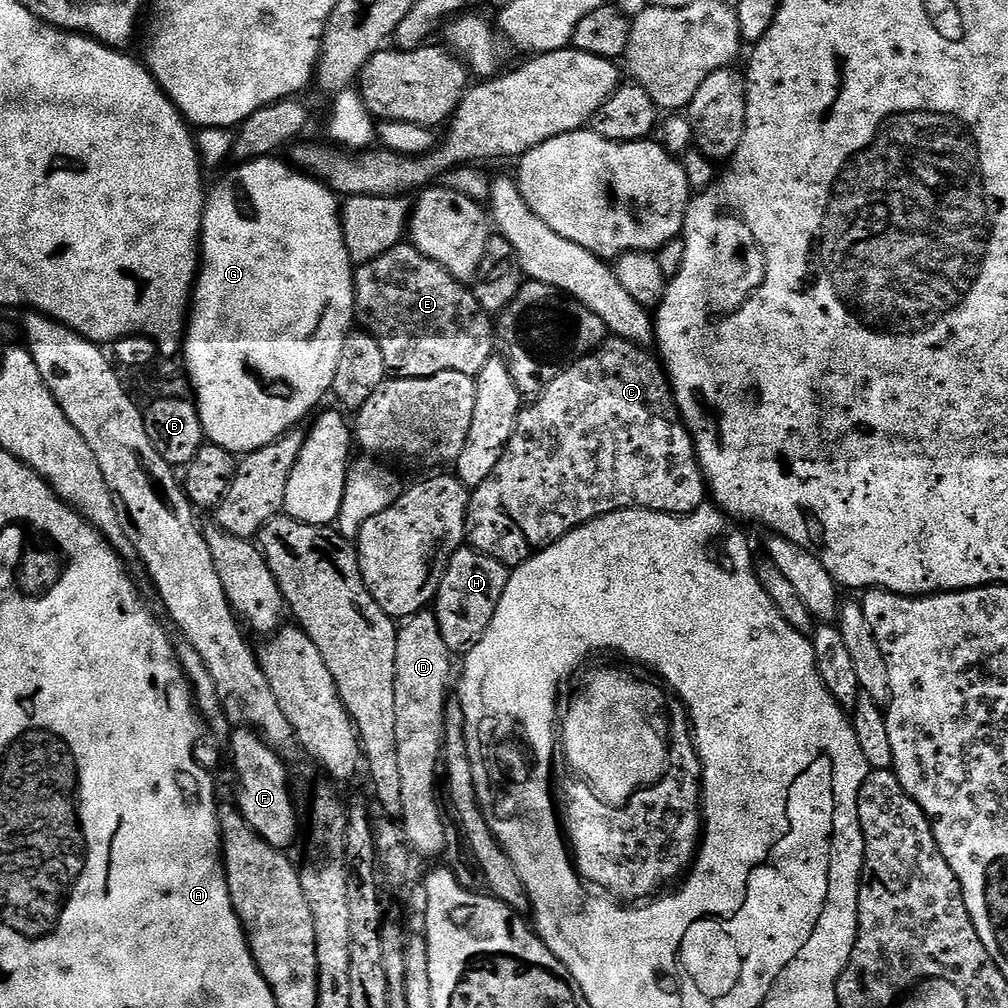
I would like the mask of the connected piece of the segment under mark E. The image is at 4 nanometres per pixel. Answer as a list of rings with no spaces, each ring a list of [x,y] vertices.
[[[401,242],[374,262],[355,269],[356,311],[354,320],[368,332],[382,349],[382,358],[393,377],[426,378],[443,372],[457,372],[475,377],[494,355],[494,320],[482,310],[467,283],[455,280],[446,268],[426,258],[411,243]]]

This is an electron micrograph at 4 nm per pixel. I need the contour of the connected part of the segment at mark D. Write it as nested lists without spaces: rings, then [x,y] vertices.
[[[432,610],[416,612],[413,616],[407,617],[399,625],[398,628],[398,662],[396,663],[397,682],[394,684],[395,695],[395,737],[398,742],[398,761],[399,769],[402,770],[402,802],[404,803],[404,815],[402,817],[402,829],[407,843],[410,845],[413,853],[421,852],[424,856],[440,856],[443,857],[448,851],[446,846],[446,821],[442,818],[442,810],[440,809],[441,801],[436,800],[436,771],[439,773],[442,768],[442,753],[444,751],[444,711],[450,699],[448,693],[448,679],[452,676],[452,663],[454,657],[449,652],[446,642],[442,639],[442,630],[438,628],[436,621],[436,613]]]

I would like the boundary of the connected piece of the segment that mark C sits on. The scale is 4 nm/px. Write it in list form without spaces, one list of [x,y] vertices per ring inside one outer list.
[[[605,339],[604,343],[594,349],[589,356],[584,356],[578,362],[571,364],[562,374],[558,374],[558,378],[554,378],[554,382],[548,384],[548,389],[529,403],[532,404],[529,408],[528,405],[521,407],[514,434],[498,466],[494,466],[494,474],[490,474],[490,478],[486,478],[482,486],[475,488],[468,501],[466,540],[471,547],[498,562],[515,566],[525,564],[531,556],[536,555],[543,548],[549,548],[578,526],[623,508],[645,508],[651,512],[669,512],[672,516],[686,516],[705,503],[704,474],[700,471],[699,462],[696,461],[696,448],[692,444],[692,435],[689,434],[684,419],[680,416],[680,410],[676,406],[676,398],[672,394],[672,385],[667,372],[664,371],[661,361],[653,353],[652,357],[648,351],[647,347],[631,344],[628,340]]]

